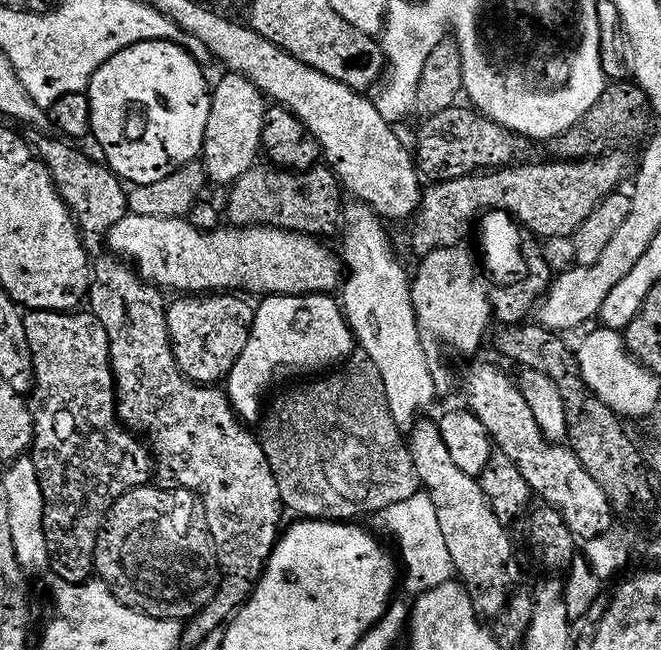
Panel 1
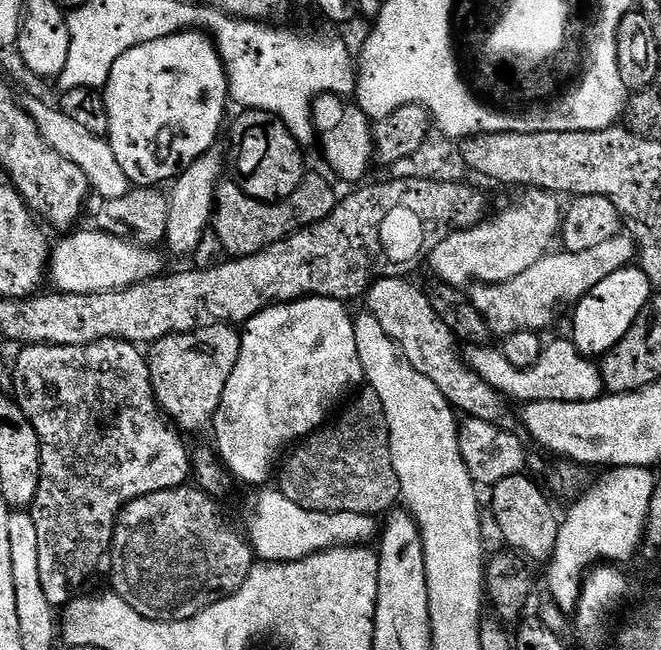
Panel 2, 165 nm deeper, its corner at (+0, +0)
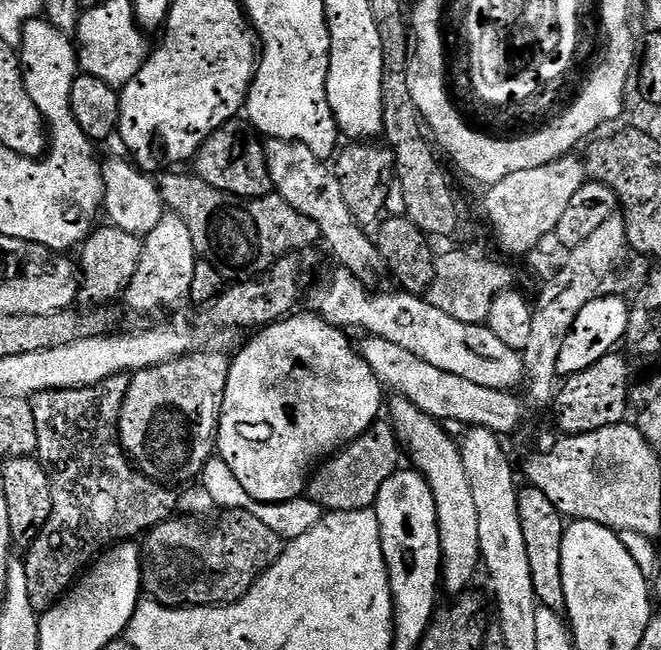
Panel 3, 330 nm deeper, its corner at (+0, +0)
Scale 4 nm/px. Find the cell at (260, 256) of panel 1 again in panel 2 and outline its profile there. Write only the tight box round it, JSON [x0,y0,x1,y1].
[50,231,165,294]

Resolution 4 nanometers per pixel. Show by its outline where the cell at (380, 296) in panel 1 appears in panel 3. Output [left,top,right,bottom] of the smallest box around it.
[390,398,482,594]

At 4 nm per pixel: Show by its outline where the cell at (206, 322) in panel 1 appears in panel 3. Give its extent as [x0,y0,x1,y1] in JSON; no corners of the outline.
[120,352,230,486]

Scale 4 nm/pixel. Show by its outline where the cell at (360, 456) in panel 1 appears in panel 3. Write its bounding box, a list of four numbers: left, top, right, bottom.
[306,422,402,513]

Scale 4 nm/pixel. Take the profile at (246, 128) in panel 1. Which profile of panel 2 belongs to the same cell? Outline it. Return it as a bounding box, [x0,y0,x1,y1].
[166,146,224,257]

